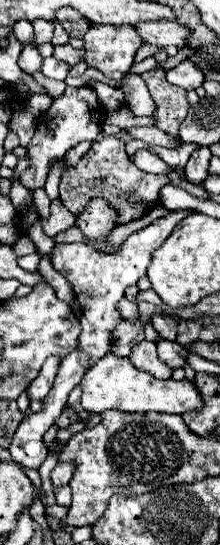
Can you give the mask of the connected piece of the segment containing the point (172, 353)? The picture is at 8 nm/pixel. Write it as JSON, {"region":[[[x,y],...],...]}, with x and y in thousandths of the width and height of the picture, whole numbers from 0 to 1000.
{"region":[[[727,622],[718,626],[718,655],[727,662],[745,662],[764,673],[782,677],[809,677],[809,673],[836,673],[845,670],[845,637],[827,637],[818,629],[782,629],[782,626],[745,626]]]}

